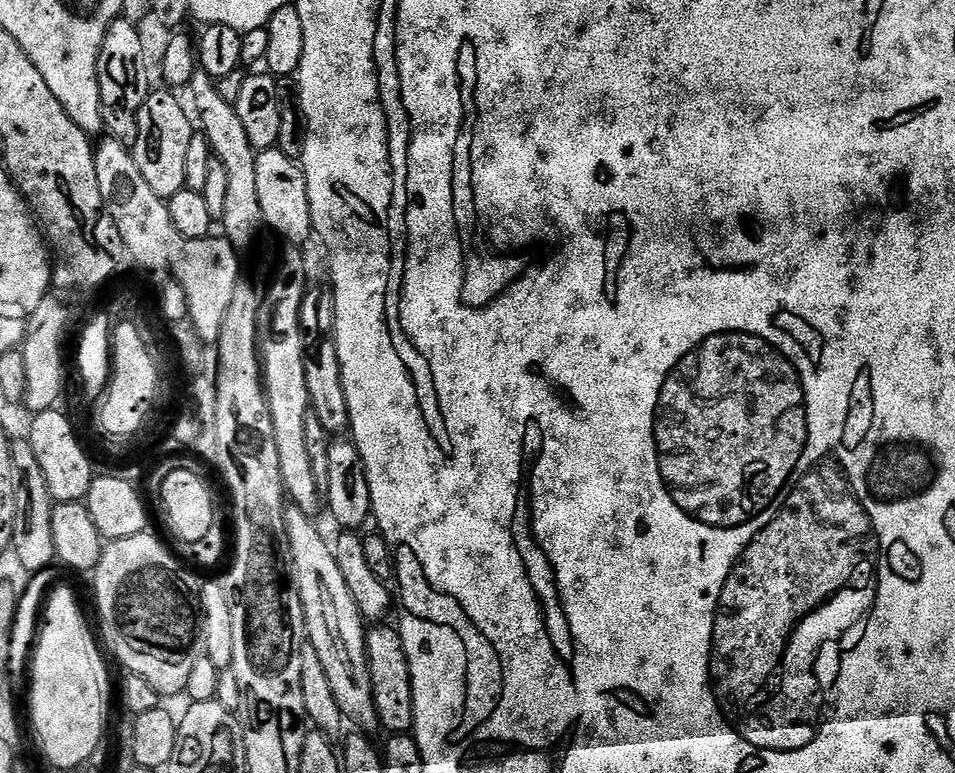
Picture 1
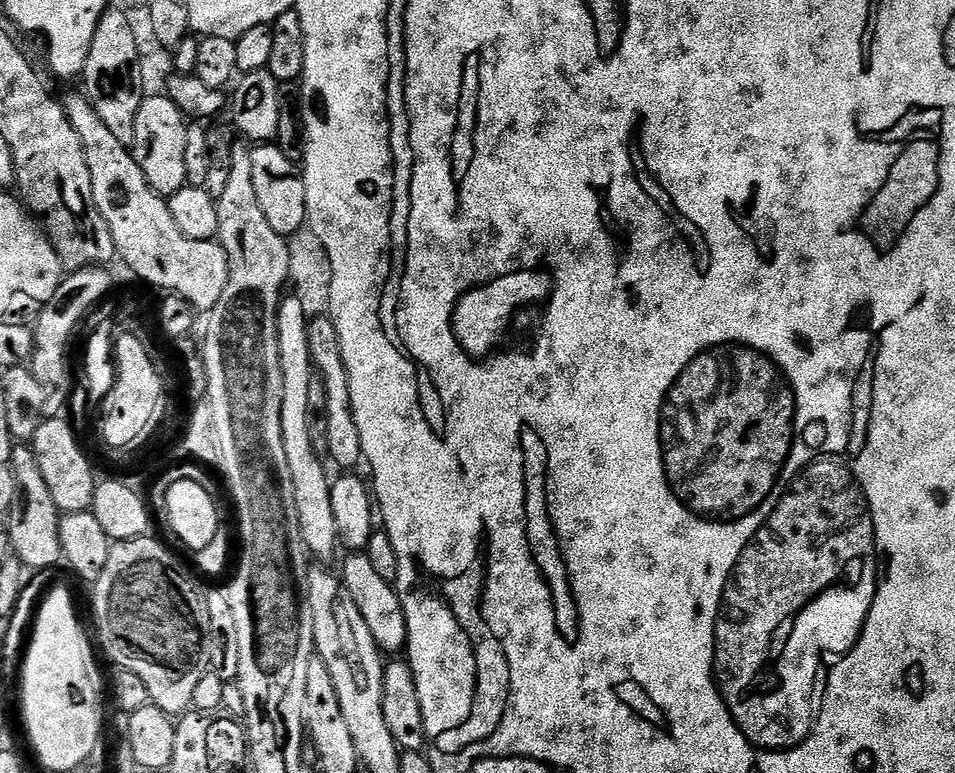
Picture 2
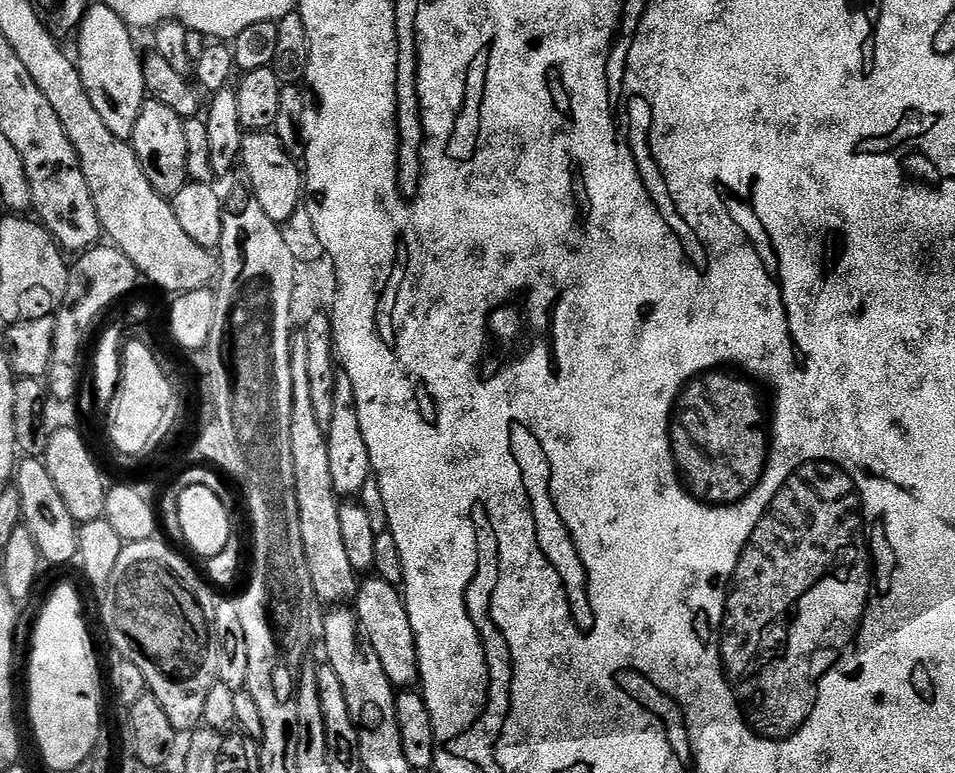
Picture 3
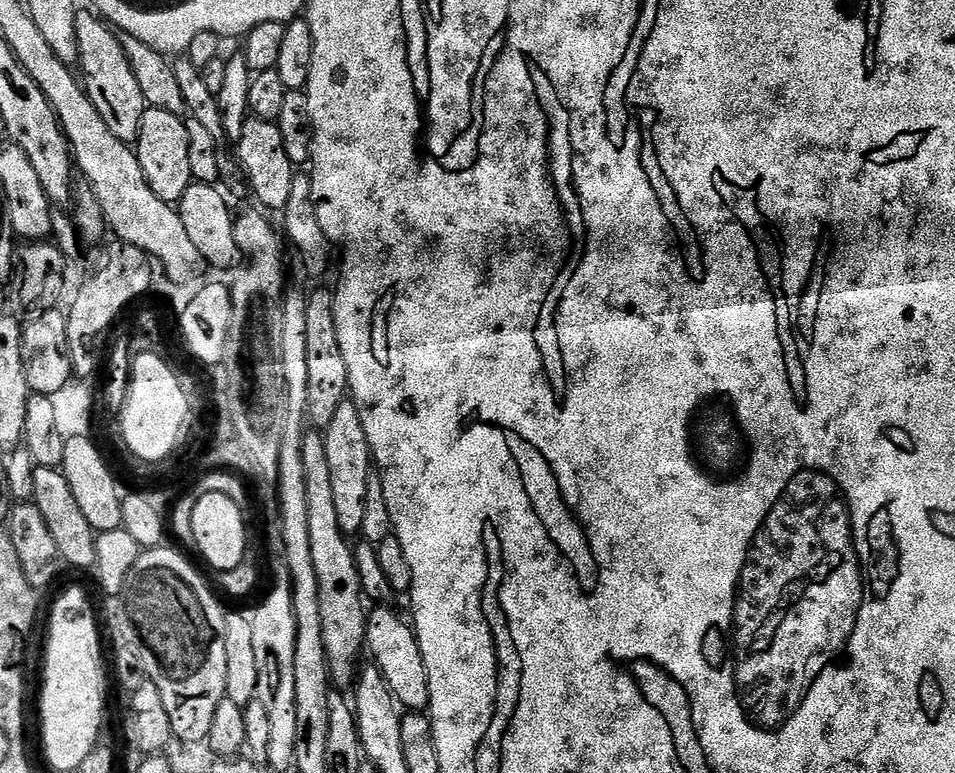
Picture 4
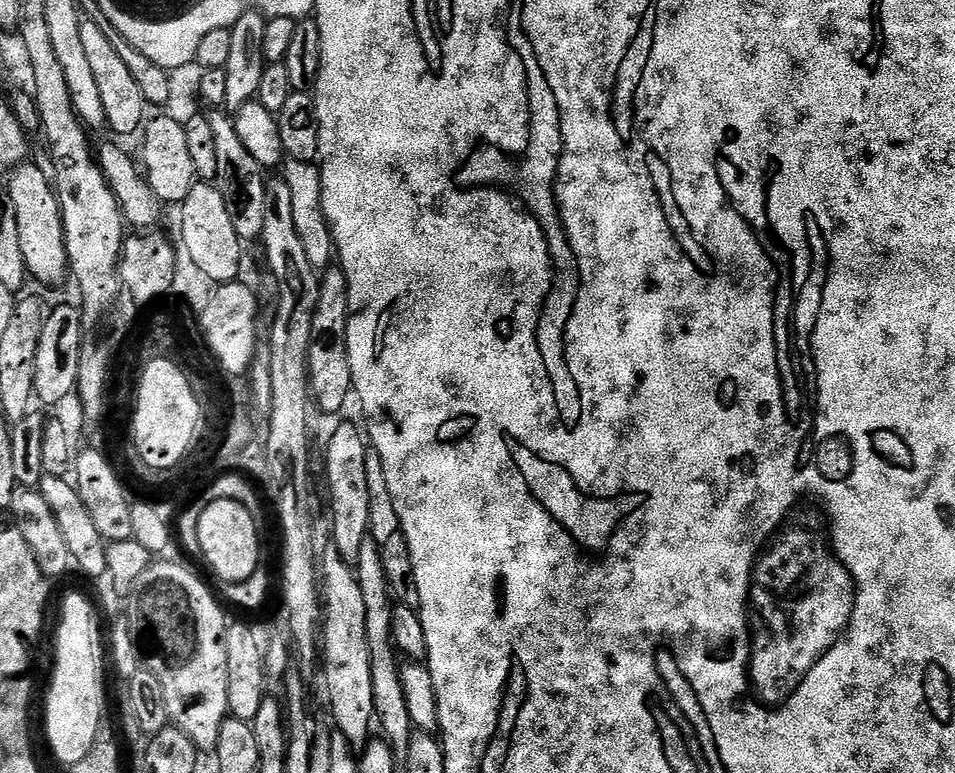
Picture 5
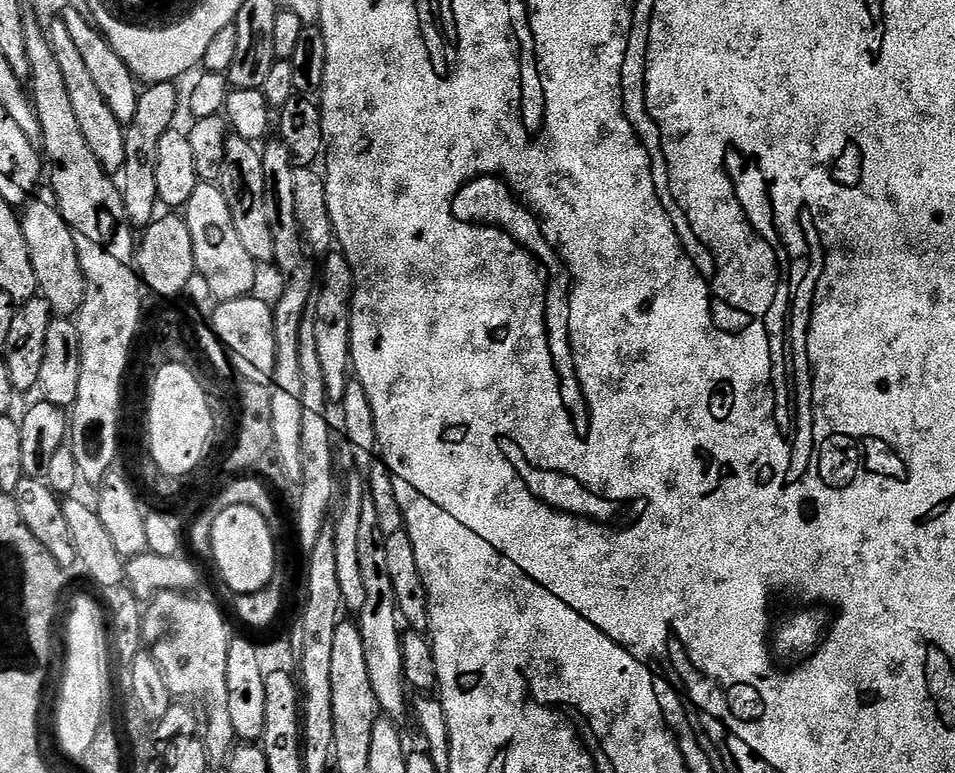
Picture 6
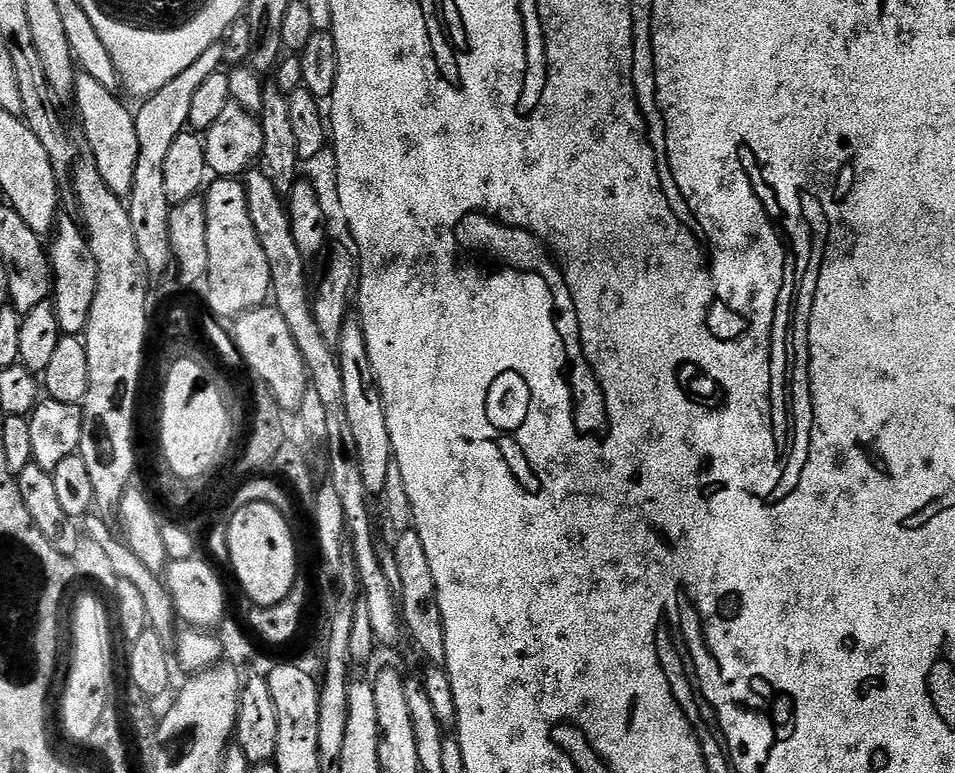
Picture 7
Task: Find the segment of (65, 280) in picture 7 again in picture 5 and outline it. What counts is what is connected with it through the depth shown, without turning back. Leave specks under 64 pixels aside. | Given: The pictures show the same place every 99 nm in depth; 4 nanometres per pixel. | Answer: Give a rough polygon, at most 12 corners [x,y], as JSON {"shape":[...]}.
{"shape":[[32,162],[12,169],[7,203],[29,277],[69,279],[53,181]]}

